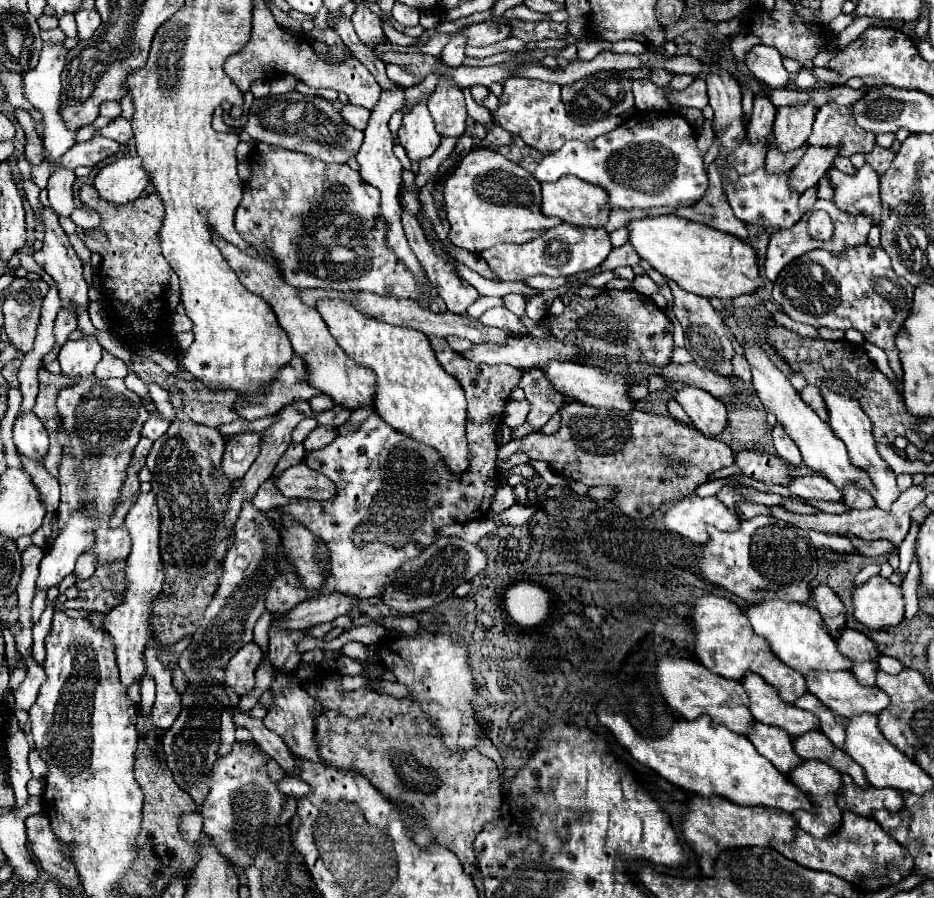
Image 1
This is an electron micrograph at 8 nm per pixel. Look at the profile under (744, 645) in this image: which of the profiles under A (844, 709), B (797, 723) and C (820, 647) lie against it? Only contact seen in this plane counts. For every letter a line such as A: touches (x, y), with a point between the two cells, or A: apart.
A: touches (806, 684)
B: touches (769, 684)
C: touches (771, 647)

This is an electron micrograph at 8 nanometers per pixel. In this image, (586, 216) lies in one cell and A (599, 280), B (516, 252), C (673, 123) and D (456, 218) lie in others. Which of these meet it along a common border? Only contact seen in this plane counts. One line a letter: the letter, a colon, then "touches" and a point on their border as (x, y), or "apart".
A: apart
B: touches (582, 226)
C: touches (586, 182)
D: touches (542, 209)

